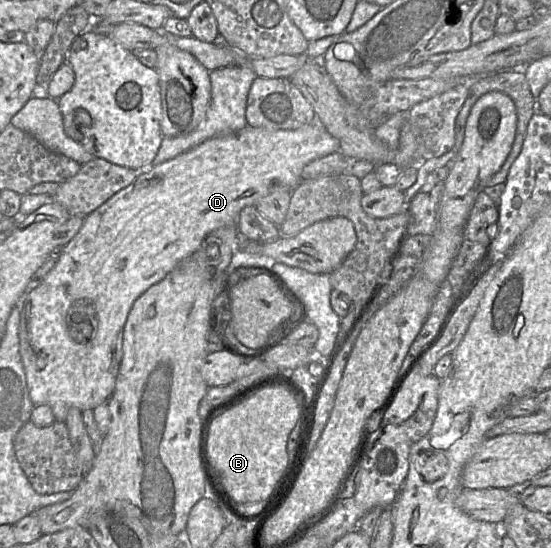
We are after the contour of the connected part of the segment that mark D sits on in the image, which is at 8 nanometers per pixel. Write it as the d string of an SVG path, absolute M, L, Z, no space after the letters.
M315 121L297 129L267 129L246 125L243 129L228 135L217 136L205 140L187 152L152 166L141 172L126 188L120 190L96 210L88 214L78 233L64 247L59 250L55 266L44 277L39 286L28 295L21 310L19 324L20 355L24 366L29 396L35 406L47 404L51 407L55 420L65 422L68 410L71 407L81 411L94 409L111 396L114 391L117 374L123 356L123 331L129 312L134 302L152 285L160 282L185 257L195 252L211 231L229 224L237 224L240 211L267 195L275 184L294 189L301 182L304 167L311 161L340 150L338 139L332 136L326 128Z

